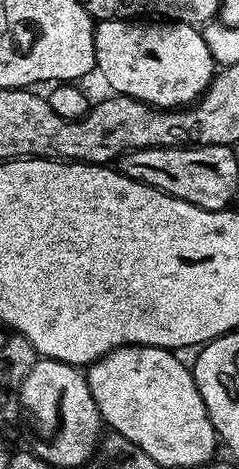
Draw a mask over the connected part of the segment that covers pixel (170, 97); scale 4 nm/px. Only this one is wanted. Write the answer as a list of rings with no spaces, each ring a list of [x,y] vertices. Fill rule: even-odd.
[[[138,18],[129,20],[100,20],[94,26],[94,49],[96,72],[106,79],[111,93],[131,96],[154,108],[180,109],[194,103],[214,79],[216,65],[201,31],[192,24],[177,22],[143,22]]]

